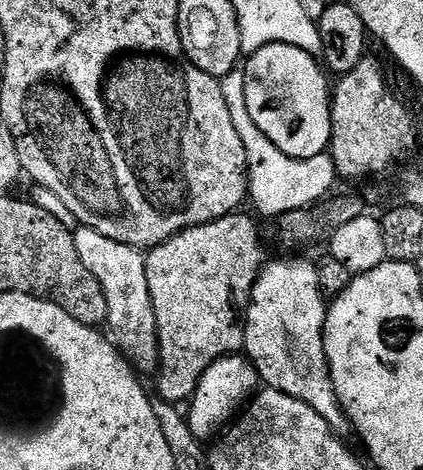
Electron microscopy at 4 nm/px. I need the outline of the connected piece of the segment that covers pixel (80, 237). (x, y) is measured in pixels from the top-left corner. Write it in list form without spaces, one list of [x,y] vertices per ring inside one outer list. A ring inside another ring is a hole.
[[[83,225],[73,231],[73,236],[76,252],[84,263],[84,268],[88,268],[92,276],[96,276],[104,292],[104,300],[108,300],[105,325],[110,326],[109,337],[135,371],[143,375],[150,374],[153,370],[155,373],[160,366],[158,325],[152,308],[152,296],[148,292],[146,254],[134,246],[120,244],[120,240],[108,240],[108,236],[100,236],[100,232]]]

